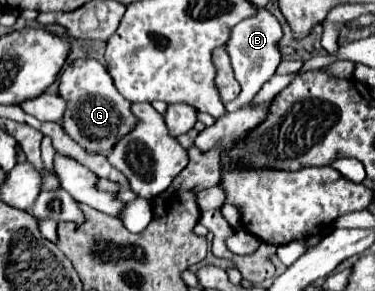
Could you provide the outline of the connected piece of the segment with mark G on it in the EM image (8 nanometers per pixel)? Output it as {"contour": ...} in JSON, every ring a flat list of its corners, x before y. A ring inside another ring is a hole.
{"contour":[[78,58,68,64,60,76,58,94,68,100,68,110,62,122,64,130,92,154,108,154,108,150,136,124,130,112,130,102,116,90,112,76,98,60]]}

